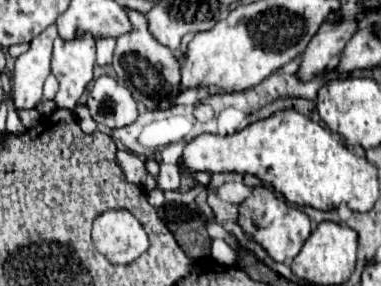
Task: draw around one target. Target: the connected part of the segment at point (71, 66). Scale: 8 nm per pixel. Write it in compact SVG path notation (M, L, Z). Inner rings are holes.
M89 36L71 42L63 42L61 38L55 40L51 72L61 86L55 96L59 108L73 110L77 106L87 84L93 80L93 66L95 40L89 40Z

